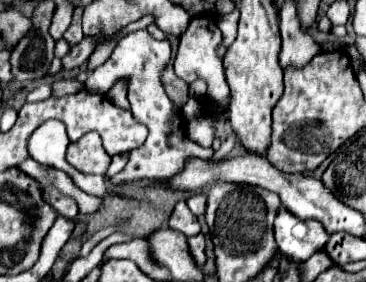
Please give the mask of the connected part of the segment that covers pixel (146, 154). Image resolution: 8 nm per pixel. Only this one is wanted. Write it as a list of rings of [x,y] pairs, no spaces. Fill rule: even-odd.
[[[136,30],[120,38],[110,58],[102,66],[98,66],[84,84],[86,90],[94,94],[106,94],[114,86],[116,80],[126,80],[128,102],[134,112],[134,118],[142,122],[144,126],[148,126],[150,130],[146,142],[140,148],[130,152],[126,168],[110,180],[120,190],[120,194],[126,194],[130,198],[134,198],[136,190],[146,186],[148,182],[160,182],[160,180],[166,182],[172,176],[176,176],[184,168],[188,158],[208,160],[212,156],[212,148],[200,148],[198,144],[182,136],[184,132],[182,116],[174,110],[174,104],[170,102],[160,82],[160,70],[168,64],[168,60],[170,60],[170,42],[158,42],[146,30]]]

